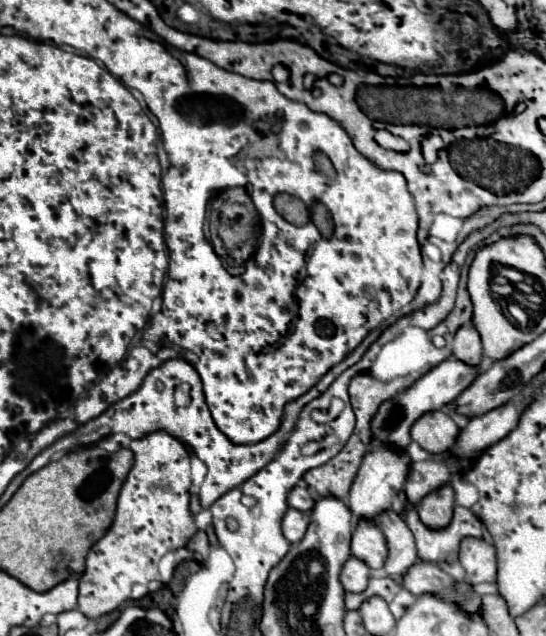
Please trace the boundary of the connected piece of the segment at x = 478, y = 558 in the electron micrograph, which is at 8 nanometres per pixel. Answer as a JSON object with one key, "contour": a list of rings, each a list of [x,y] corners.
{"contour":[[[465,537],[459,549],[459,563],[465,569],[465,583],[491,583],[497,575],[495,549],[491,543],[475,537]]]}

